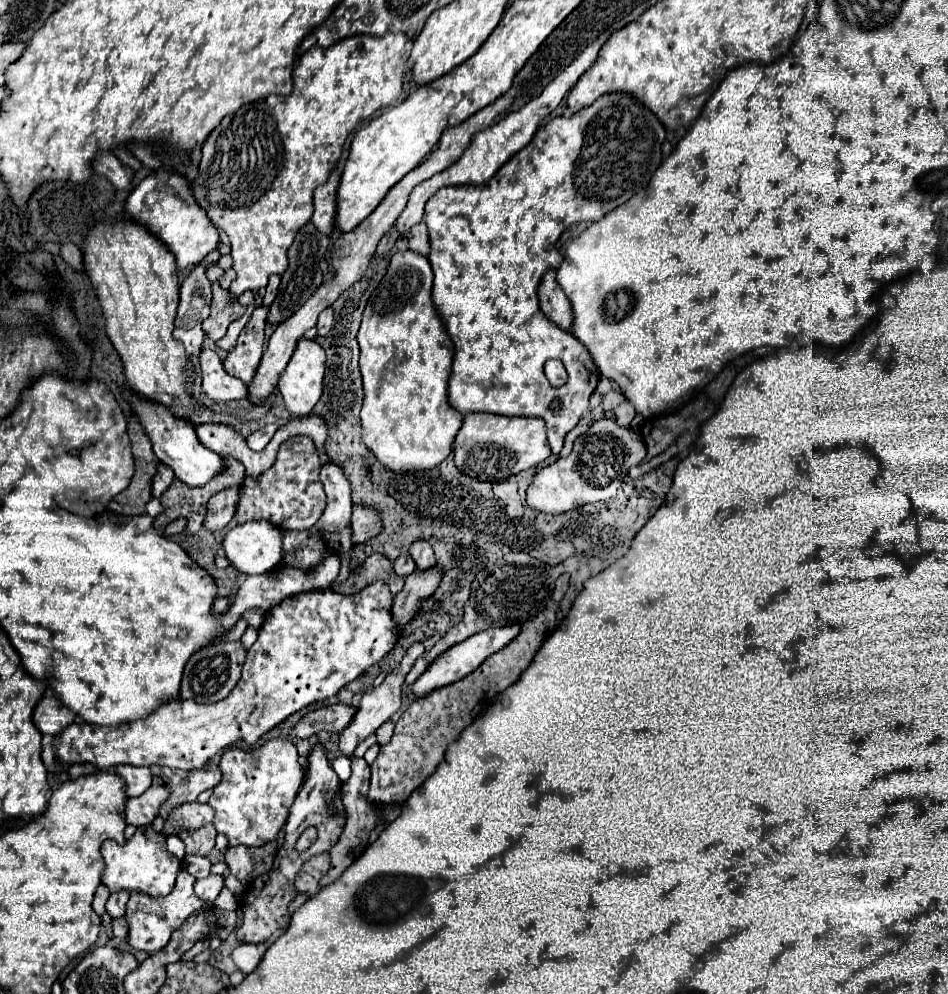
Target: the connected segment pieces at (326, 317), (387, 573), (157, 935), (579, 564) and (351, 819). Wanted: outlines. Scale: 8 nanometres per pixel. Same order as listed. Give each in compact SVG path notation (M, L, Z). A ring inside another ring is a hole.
M328 307L318 317L318 323L316 323L318 335L326 335L332 329L332 323L334 323L334 311L332 311L332 307Z
M372 553L372 555L366 557L360 571L352 571L346 581L342 581L338 585L332 585L332 591L336 591L336 593L356 593L356 589L360 589L358 587L360 581L372 583L376 579L384 581L392 595L396 595L404 585L404 579L394 573L392 561L384 555L380 555L380 553Z
M184 869L180 873L180 877L176 879L174 891L168 897L144 897L144 893L130 893L130 901L128 901L128 925L130 925L130 933L128 933L128 943L132 949L136 951L146 951L148 955L160 951L162 947L166 947L166 943L170 941L170 935L182 927L182 923L194 913L205 907L206 903L202 899L198 899L194 895L194 877Z
M508 553L508 555L500 557L494 565L490 565L488 569L476 573L476 577L472 581L472 589L470 589L472 595L464 603L462 621L458 625L454 625L450 631L446 631L442 635L442 639L414 663L412 671L406 677L406 687L410 687L436 657L440 657L452 645L468 639L470 635L480 633L480 631L490 629L490 627L496 627L496 625L498 627L522 625L524 621L536 617L542 611L542 607L546 605L546 601L550 599L554 583L556 583L560 573L570 573L574 577L574 597L576 597L582 591L584 581L588 577L600 573L606 567L608 567L608 563L598 559L598 557L570 557L570 559L562 561L560 565L554 565L554 567L536 561L528 553ZM494 579L502 579L502 581L494 581Z
M352 759L352 775L342 785L342 803L346 809L346 825L344 825L344 833L340 835L336 845L330 849L330 857L334 859L334 863L332 860L328 873L320 880L321 887L331 884L344 872L348 863L340 859L350 859L350 863L352 863L358 855L362 855L362 851L366 849L366 835L370 835L370 831L378 825L378 821L376 821L378 809L372 807L366 799L368 783L370 783L370 765L364 759Z

